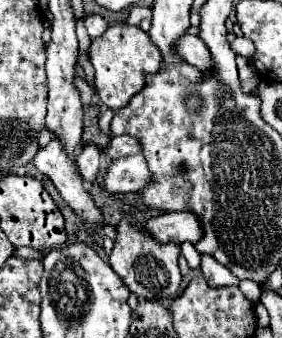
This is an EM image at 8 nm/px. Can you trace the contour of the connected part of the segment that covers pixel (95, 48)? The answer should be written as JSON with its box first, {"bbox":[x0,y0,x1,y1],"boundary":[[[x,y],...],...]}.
{"bbox":[88,23,162,109],"boundary":[[[128,23],[110,25],[102,37],[92,39],[88,47],[90,63],[94,67],[94,87],[100,101],[110,109],[124,107],[132,95],[144,87],[144,73],[156,73],[162,65],[160,51],[152,45],[146,31]]]}

